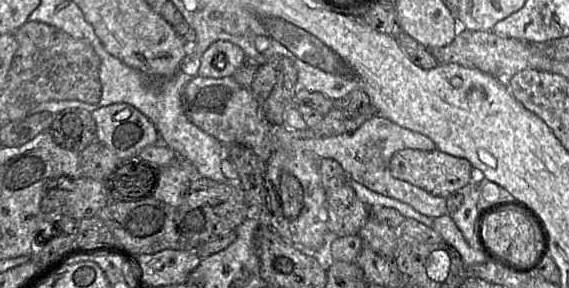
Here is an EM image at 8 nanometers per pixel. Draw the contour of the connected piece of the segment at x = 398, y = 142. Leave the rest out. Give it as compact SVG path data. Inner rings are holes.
M375 114L356 130L336 136L317 136L311 129L290 129L285 124L271 127L271 141L274 151L310 152L317 158L331 158L340 163L348 179L368 189L397 199L413 207L419 213L431 218L448 214L446 198L435 196L408 182L394 178L389 170L392 155L402 149L433 151L435 143L427 136L400 127L396 123Z

